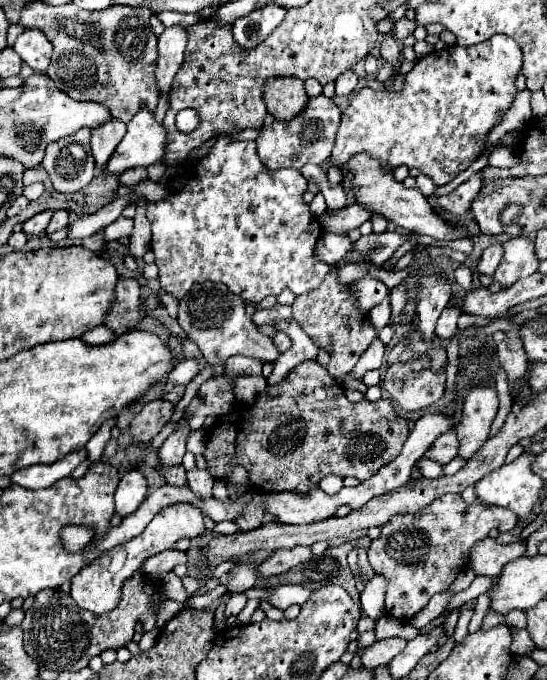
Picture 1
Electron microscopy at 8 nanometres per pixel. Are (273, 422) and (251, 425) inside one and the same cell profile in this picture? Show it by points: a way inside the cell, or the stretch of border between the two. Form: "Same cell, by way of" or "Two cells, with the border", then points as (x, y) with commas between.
Same cell, by way of (262, 424)

